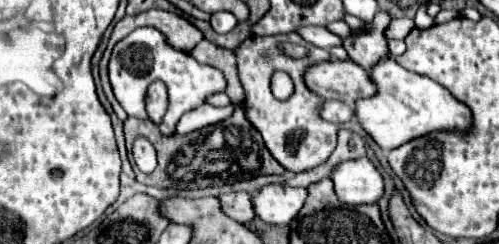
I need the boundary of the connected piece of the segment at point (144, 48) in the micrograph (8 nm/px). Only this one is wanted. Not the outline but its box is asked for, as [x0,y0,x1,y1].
[108,27,226,135]

